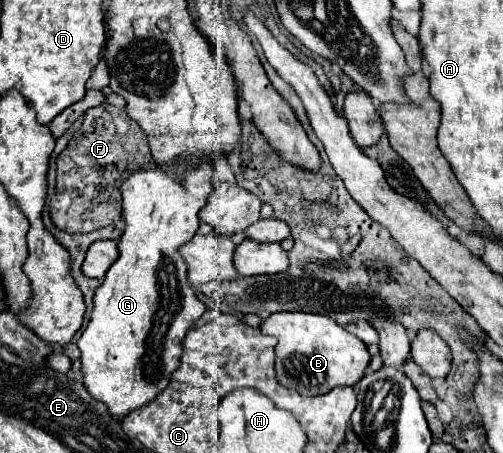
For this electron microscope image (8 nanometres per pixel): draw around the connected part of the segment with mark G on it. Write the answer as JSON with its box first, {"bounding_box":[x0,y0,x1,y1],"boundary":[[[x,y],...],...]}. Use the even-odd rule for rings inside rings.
{"bounding_box":[77,164,215,420],"boundary":[[[151,164],[149,168],[141,168],[131,174],[121,186],[123,220],[127,226],[119,240],[119,258],[109,268],[103,284],[97,288],[91,320],[77,340],[83,362],[83,384],[95,400],[107,406],[115,420],[123,420],[133,410],[147,406],[169,386],[171,374],[177,370],[183,354],[181,344],[185,334],[207,310],[189,286],[187,264],[179,248],[187,244],[199,228],[197,214],[211,196],[213,172],[215,166],[201,166],[199,170],[185,172],[183,182],[183,176],[177,176],[173,170]]]}

